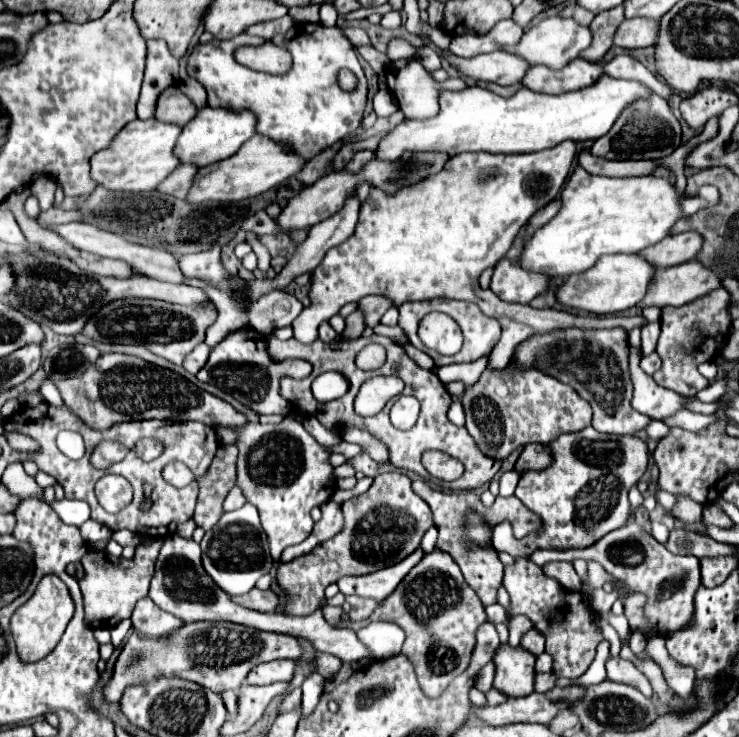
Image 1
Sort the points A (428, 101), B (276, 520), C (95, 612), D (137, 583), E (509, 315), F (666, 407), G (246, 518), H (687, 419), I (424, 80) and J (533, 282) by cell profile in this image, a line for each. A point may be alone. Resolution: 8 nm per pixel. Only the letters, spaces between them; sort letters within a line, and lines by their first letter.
A I
B
C D
E
F
G
H
J

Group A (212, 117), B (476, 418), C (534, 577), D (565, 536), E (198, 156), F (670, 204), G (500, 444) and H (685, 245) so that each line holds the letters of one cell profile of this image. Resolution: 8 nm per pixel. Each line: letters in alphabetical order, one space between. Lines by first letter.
A E
B G
C
D
F
H

